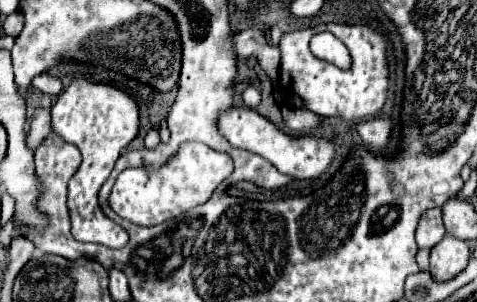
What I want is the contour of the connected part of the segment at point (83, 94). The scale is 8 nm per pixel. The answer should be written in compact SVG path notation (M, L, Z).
M86 79L72 81L66 91L50 109L51 125L54 133L64 141L78 145L82 153L82 163L68 183L68 213L72 223L72 237L82 243L98 243L106 247L124 247L128 243L128 233L110 221L98 207L98 191L108 179L116 159L124 147L138 133L138 107L134 99L126 93L110 87L90 83Z

